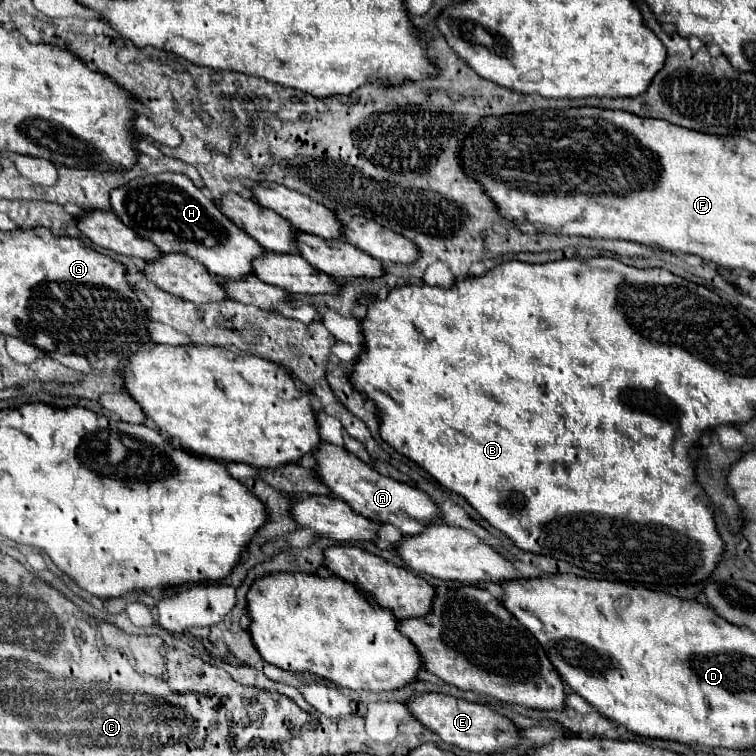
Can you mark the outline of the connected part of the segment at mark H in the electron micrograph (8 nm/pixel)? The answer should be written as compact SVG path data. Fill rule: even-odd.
M157 174L157 176L145 176L145 178L135 178L123 188L115 188L111 192L111 208L123 220L127 226L135 226L135 230L143 236L149 238L153 244L157 244L165 254L169 252L181 252L191 256L193 260L201 262L211 274L225 278L225 280L241 280L253 274L251 262L259 256L265 254L265 250L255 242L247 232L241 228L235 228L223 212L219 212L219 206L207 198L185 174Z

